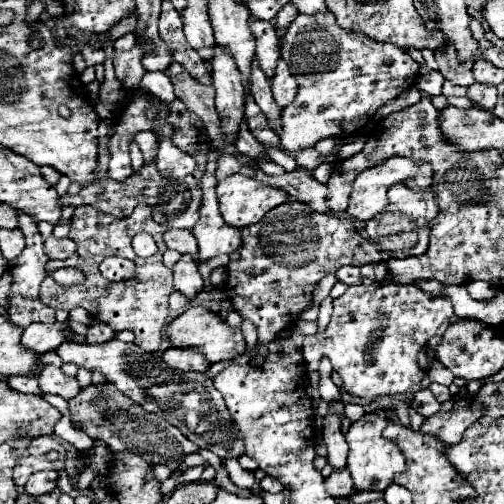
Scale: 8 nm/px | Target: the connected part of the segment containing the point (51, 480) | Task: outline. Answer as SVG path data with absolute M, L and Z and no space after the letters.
M43 470L43 472L35 472L27 484L25 490L31 496L41 496L41 494L49 494L53 488L57 486L57 472L53 470Z

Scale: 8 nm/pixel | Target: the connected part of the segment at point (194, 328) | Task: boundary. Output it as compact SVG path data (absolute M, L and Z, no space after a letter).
M191 306L179 318L175 318L167 330L175 348L197 348L209 362L231 360L247 350L247 342L243 338L241 328L231 328L217 312L205 306Z

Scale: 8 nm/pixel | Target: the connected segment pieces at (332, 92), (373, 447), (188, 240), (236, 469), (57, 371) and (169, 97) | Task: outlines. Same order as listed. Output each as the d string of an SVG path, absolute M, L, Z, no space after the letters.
M331 12L311 14L311 16L297 14L287 26L287 32L283 36L281 56L291 68L295 68L299 78L297 96L283 110L283 132L279 138L287 152L299 152L299 150L311 148L325 138L347 136L347 122L345 122L347 118L351 118L351 134L355 134L367 124L367 120L377 112L379 106L397 98L401 92L409 90L415 84L415 78L419 72L419 64L405 50L399 50L397 46L391 46L391 44L375 42L365 34L339 28Z
M379 410L365 414L361 420L353 422L349 432L347 432L347 444L349 444L349 458L347 458L347 468L353 476L355 488L357 490L385 490L389 484L393 484L395 474L405 470L405 456L399 450L399 446L393 440L383 438L385 426L391 422L391 418Z
M169 230L165 234L165 244L171 248L171 250L177 250L181 254L191 254L193 260L197 260L199 252L197 252L197 242L195 242L195 236L191 230Z
M225 460L225 470L227 470L231 482L233 482L237 488L249 488L249 486L255 484L253 472L241 468L237 460Z
M45 366L43 372L39 374L39 388L45 394L57 394L65 400L71 400L79 394L81 386L77 382L77 376L65 376L61 368L57 366Z
M147 72L141 80L141 88L151 92L153 96L161 98L163 102L173 102L175 100L173 84L169 82L167 74L163 74L163 72Z

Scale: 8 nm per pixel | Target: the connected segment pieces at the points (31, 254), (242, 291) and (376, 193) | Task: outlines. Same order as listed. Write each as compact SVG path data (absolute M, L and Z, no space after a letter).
M19 214L19 226L21 226L21 232L27 240L27 246L25 250L9 260L9 272L13 276L13 284L11 284L11 290L7 294L9 298L9 308L7 308L7 314L9 314L9 320L21 328L27 328L31 322L47 322L47 324L53 324L55 322L55 310L45 306L41 300L39 300L39 286L41 282L45 280L47 276L47 270L45 270L45 264L47 264L47 254L43 252L43 238L37 230L37 224L33 222L31 216L27 214Z
M285 202L273 208L271 212L265 214L261 222L243 228L241 234L243 234L243 246L231 254L231 262L227 266L229 280L225 284L225 294L229 296L235 310L257 326L261 346L267 346L271 340L275 340L279 332L283 332L287 326L299 320L299 314L311 304L313 290L323 276L333 274L343 264L365 266L383 260L377 244L367 242L355 230L351 220L337 218L331 214L319 214L303 202Z
M393 156L387 162L361 172L353 182L347 208L349 216L363 222L371 220L387 208L387 190L397 182L405 182L405 178L415 172L417 164L411 158L401 156Z

